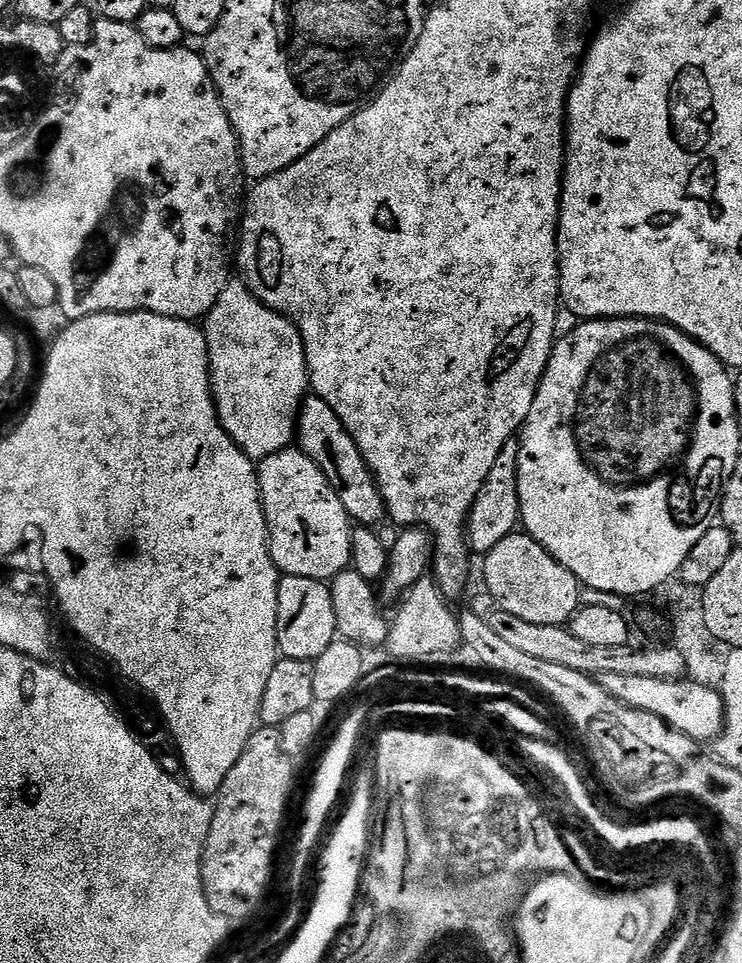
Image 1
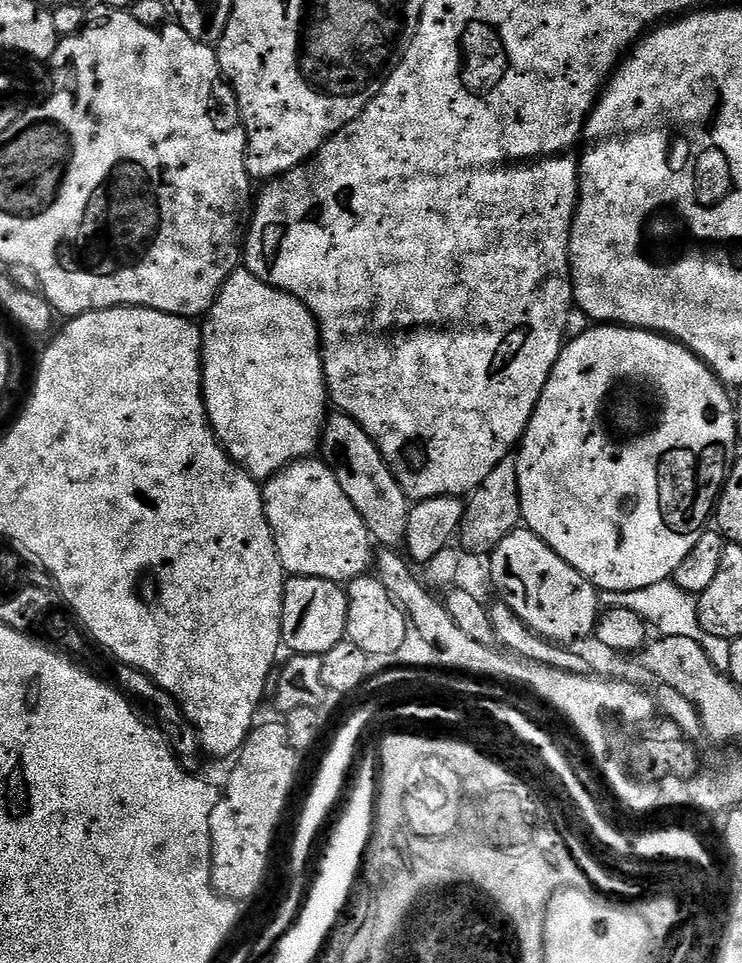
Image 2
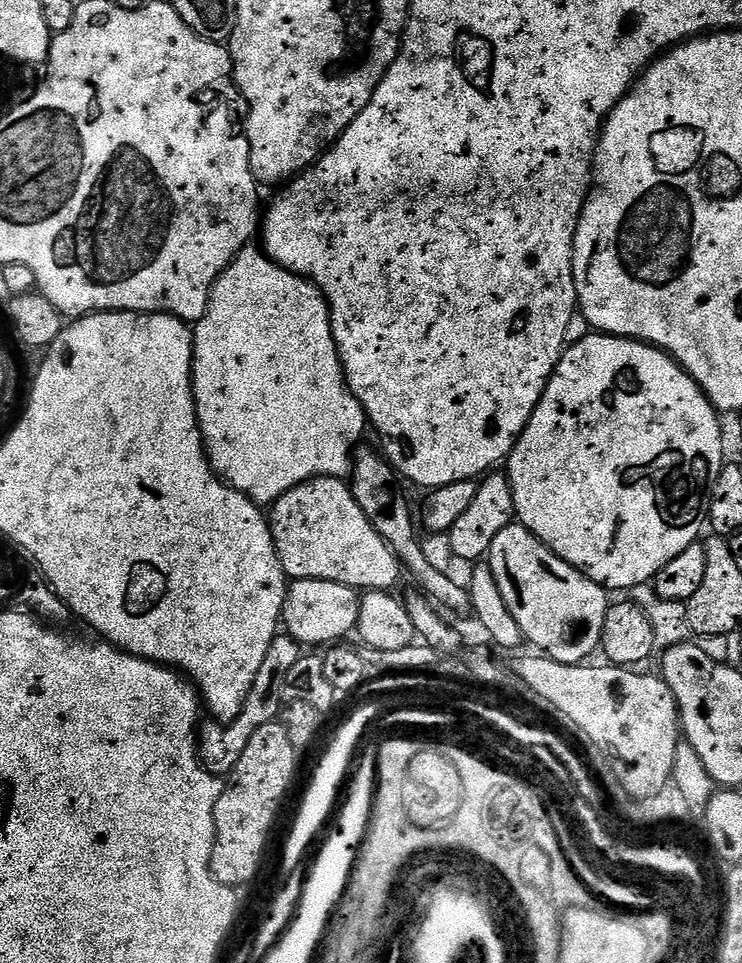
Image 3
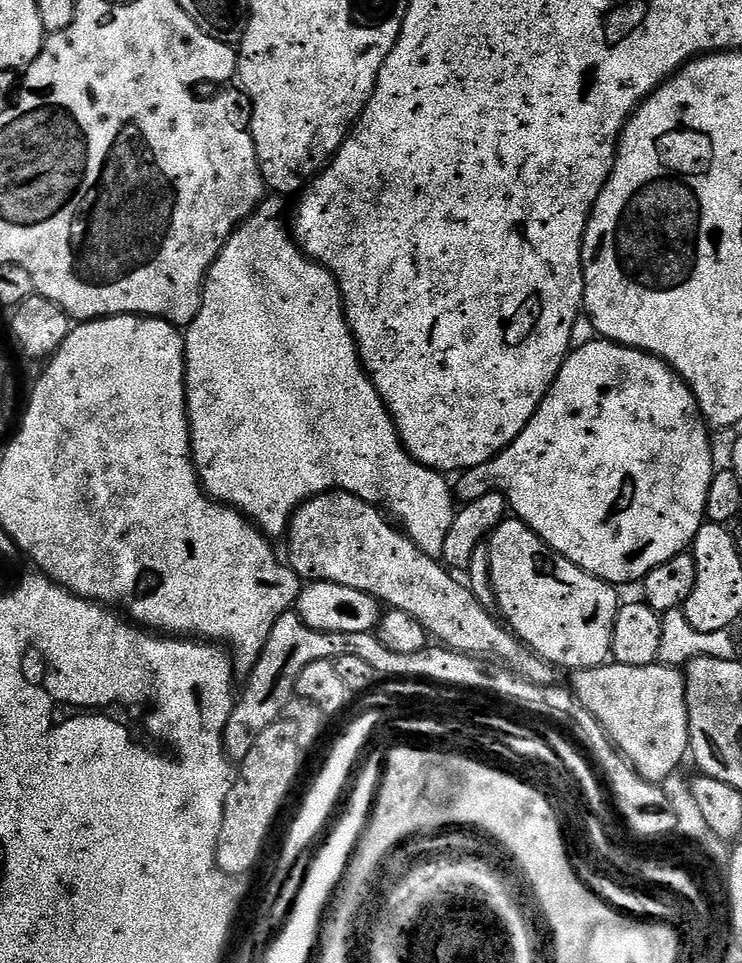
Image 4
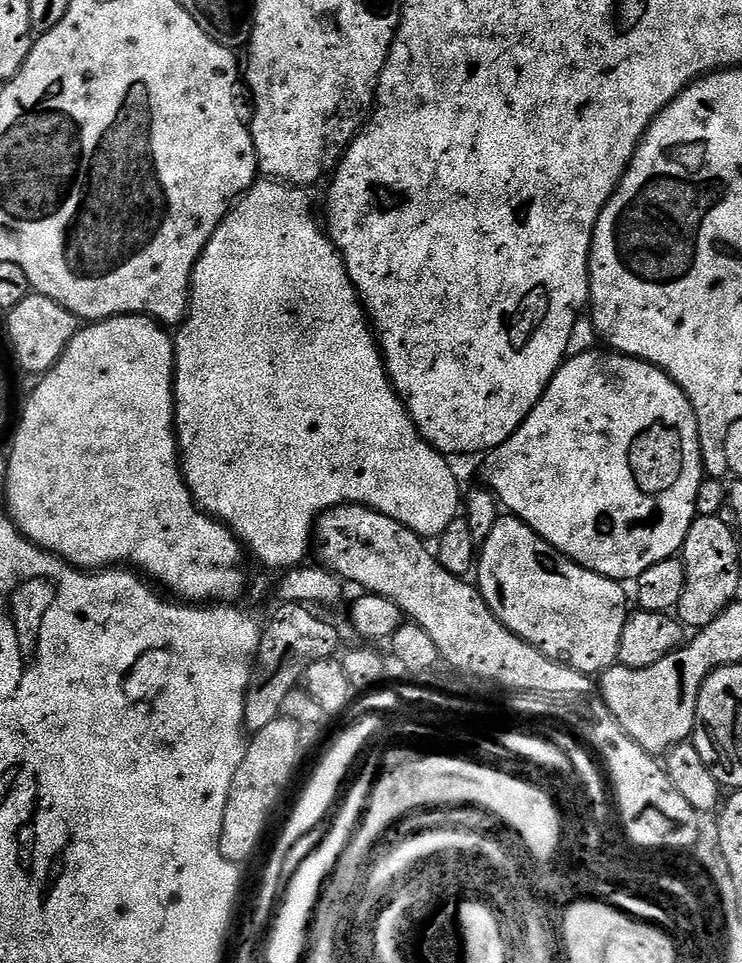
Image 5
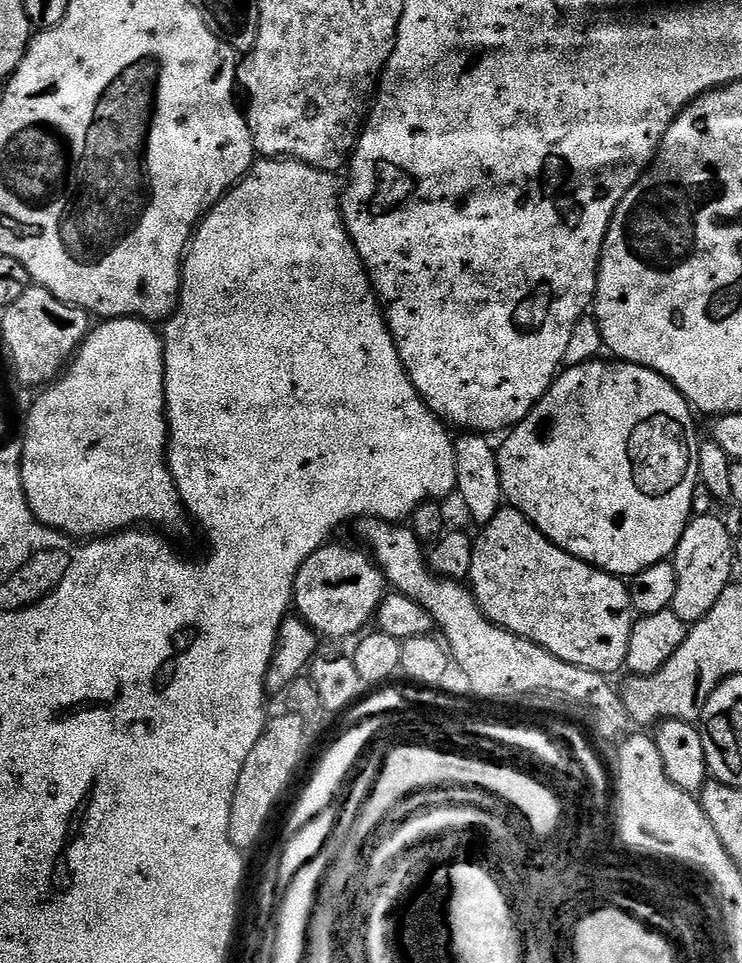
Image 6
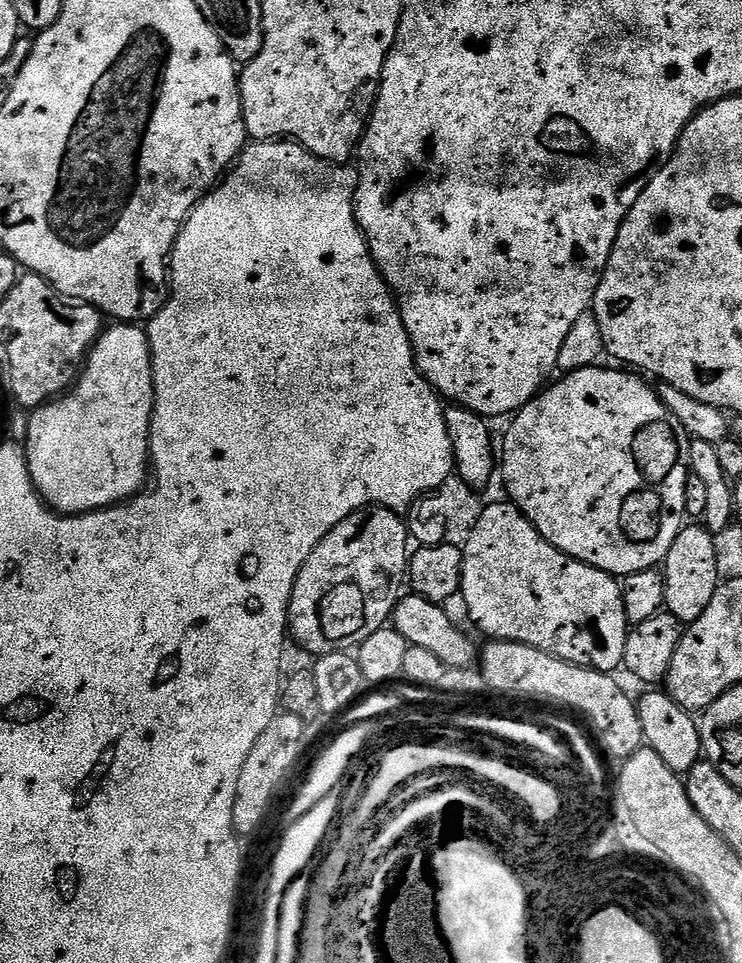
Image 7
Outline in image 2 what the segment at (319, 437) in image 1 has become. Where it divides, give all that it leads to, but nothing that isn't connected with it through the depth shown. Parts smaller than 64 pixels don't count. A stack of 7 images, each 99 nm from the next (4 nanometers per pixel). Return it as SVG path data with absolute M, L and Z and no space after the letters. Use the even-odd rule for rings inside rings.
M339 410L333 411L325 423L324 435L320 438L318 452L324 463L331 468L334 478L338 478L338 486L342 486L346 498L350 498L354 510L358 510L358 514L362 514L362 522L366 522L373 541L384 550L399 549L406 538L410 501L407 494L402 490L400 483L394 478L390 466L382 458L378 446L374 446L374 442L366 434L366 430L362 430L362 426L358 426L356 420L351 420L343 412Z

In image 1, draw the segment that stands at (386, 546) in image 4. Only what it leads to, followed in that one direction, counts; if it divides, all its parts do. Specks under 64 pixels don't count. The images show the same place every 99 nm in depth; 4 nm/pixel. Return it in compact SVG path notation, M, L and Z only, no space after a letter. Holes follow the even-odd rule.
M295 446L282 449L278 454L270 454L259 461L260 497L264 503L264 513L268 523L268 549L274 566L285 576L314 578L330 582L338 573L345 571L352 562L352 529L354 521L346 514L342 498L330 486L326 474L306 458L306 454Z

